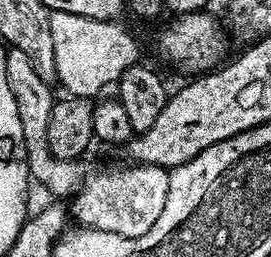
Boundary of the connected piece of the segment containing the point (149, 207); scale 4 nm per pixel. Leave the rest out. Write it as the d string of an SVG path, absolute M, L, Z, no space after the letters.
M128 163L122 169L105 169L102 173L93 173L81 185L77 198L71 205L71 213L77 216L76 224L86 229L98 229L114 233L120 237L138 237L155 227L155 219L163 215L163 203L167 203L167 187L169 186L169 170L161 165L143 165Z

